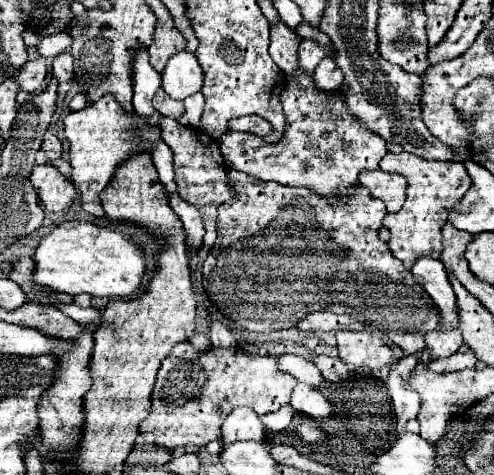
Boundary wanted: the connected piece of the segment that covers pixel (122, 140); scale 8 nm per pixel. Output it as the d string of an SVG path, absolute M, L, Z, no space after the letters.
M105 95L81 111L71 111L65 117L65 137L69 141L69 157L73 175L71 181L81 193L81 205L87 213L101 217L103 205L99 199L101 189L109 185L117 167L139 153L151 153L153 145L161 141L159 125L149 125L145 117L127 113L113 95Z

